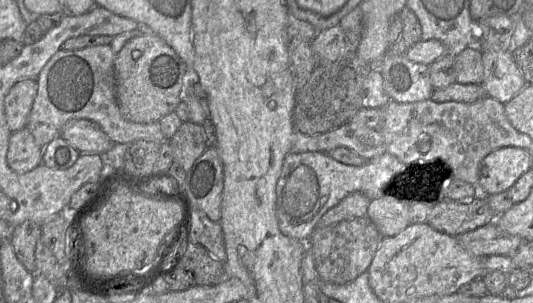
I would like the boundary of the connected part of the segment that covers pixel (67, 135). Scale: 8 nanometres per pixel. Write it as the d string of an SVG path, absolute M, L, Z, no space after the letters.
M87 119L71 120L64 125L60 137L80 153L102 154L115 144L96 122Z

